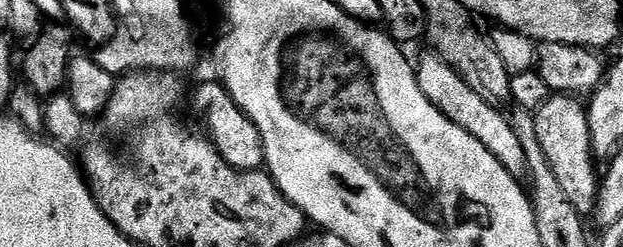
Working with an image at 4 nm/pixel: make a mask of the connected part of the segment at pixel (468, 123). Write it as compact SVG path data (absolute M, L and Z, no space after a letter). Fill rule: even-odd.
M436 53L423 56L421 64L418 62L415 70L419 89L423 89L427 98L448 119L455 121L463 129L467 129L467 133L471 133L479 141L483 141L483 145L487 145L487 149L491 149L491 153L495 153L498 161L513 175L521 177L526 174L527 166L523 145L514 129L511 129L504 114L493 103L480 96L455 68L452 68Z

